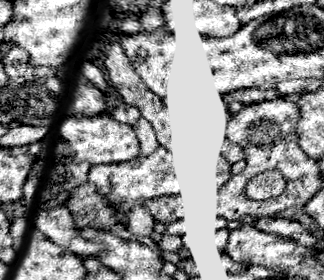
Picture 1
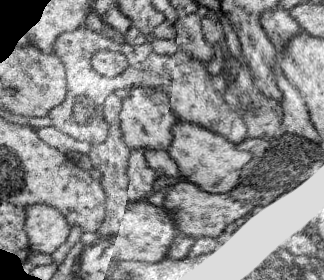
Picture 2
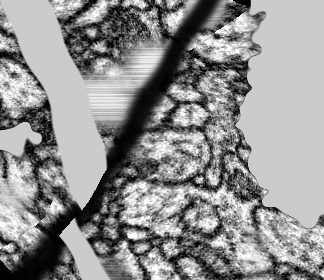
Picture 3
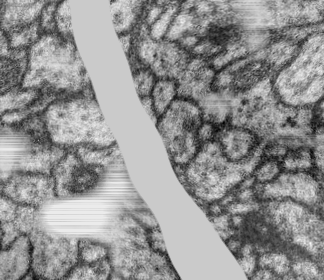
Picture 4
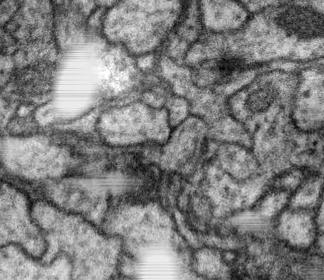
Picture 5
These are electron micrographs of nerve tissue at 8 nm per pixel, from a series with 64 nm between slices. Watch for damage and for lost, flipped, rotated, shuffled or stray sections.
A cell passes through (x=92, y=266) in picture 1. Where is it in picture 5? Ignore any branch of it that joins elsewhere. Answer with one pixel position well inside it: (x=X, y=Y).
(x=128, y=267)

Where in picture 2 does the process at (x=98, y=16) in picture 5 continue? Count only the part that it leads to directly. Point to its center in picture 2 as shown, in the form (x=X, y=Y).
(x=179, y=248)

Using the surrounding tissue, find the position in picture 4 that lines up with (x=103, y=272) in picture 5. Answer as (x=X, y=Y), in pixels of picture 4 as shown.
(x=62, y=259)

